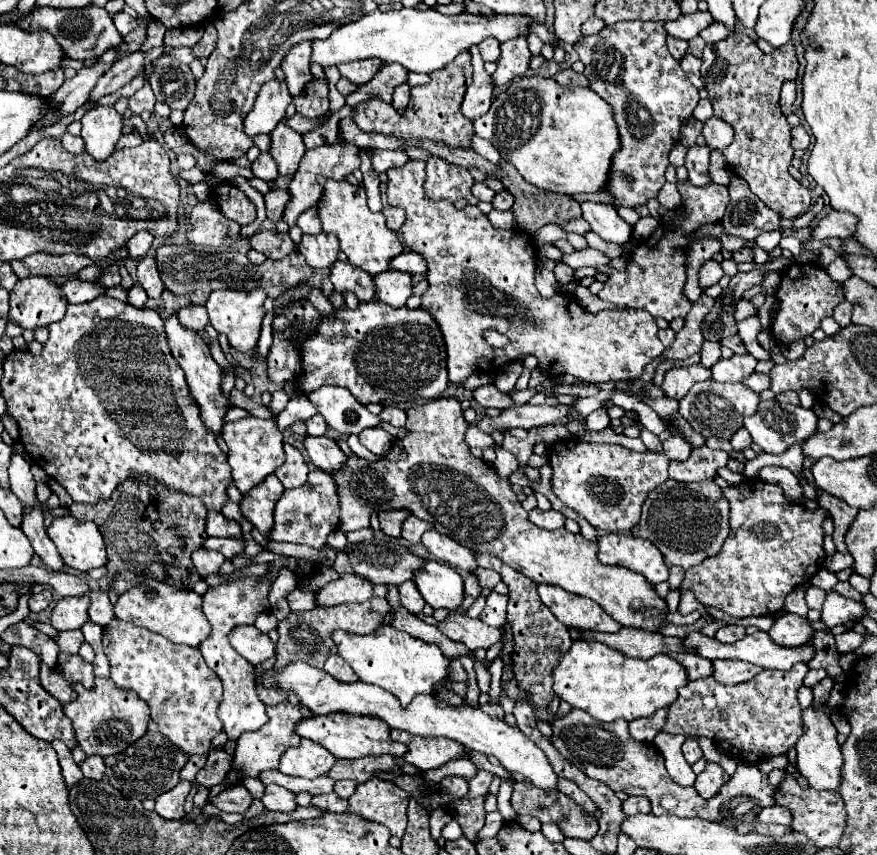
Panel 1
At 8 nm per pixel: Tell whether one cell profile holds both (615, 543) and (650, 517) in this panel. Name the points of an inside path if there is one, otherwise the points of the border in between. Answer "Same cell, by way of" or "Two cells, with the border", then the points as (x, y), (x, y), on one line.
Two cells, with the border (630, 532), (633, 536), (650, 540), (659, 549), (659, 552), (663, 555), (664, 563), (670, 569)

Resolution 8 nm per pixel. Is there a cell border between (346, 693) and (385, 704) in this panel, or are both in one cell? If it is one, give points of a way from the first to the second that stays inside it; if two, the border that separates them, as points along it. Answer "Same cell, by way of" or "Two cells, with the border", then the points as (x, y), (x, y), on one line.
Same cell, by way of (369, 696)

